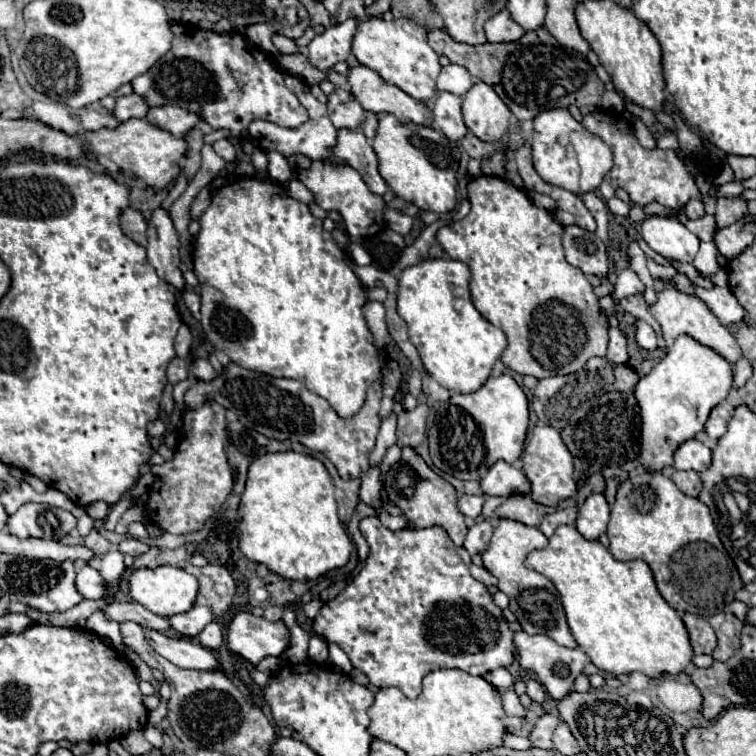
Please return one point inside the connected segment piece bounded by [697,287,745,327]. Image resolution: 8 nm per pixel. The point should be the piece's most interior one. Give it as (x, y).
(720, 299)

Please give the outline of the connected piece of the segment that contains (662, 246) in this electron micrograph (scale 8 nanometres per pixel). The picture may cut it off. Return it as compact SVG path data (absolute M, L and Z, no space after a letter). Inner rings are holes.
M673 215L645 217L643 235L653 251L675 261L691 263L699 251L699 239Z

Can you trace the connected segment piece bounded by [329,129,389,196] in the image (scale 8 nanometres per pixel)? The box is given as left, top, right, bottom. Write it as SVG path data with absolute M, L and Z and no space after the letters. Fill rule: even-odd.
M339 129L337 145L335 145L329 161L349 165L355 171L359 171L359 175L367 183L369 191L373 191L377 195L383 196L389 190L389 186L381 179L381 175L377 171L377 155L361 131Z

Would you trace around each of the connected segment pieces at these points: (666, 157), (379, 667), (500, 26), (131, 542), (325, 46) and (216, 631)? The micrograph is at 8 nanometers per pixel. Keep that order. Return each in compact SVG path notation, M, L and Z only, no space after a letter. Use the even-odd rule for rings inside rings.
M595 111L583 117L583 125L587 131L601 137L611 147L613 153L613 167L609 171L611 183L615 187L623 187L635 205L643 207L651 201L659 201L669 209L679 209L691 197L699 197L699 191L693 181L695 171L689 171L673 151L643 149L635 139L633 129L627 127L627 121L623 117L611 115L609 111Z
M365 517L361 519L361 533L369 543L369 555L367 555L367 563L361 569L361 573L353 579L351 585L347 585L333 601L325 603L319 611L319 615L313 619L313 629L317 635L321 635L327 643L335 643L339 645L347 657L351 659L353 667L363 671L369 681L377 687L399 687L409 699L415 699L421 693L421 679L429 673L429 671L437 671L437 669L461 669L469 675L485 675L487 671L493 671L497 667L509 667L515 661L515 651L511 649L511 629L501 613L501 609L493 603L491 595L487 593L487 587L483 583L479 583L477 579L471 577L469 567L461 561L461 557L455 551L453 541L447 537L447 533L443 533L443 529L439 527L427 527L427 529L399 529L399 531L389 531L387 527L381 525L379 517Z
M501 11L485 23L485 33L487 33L489 43L511 43L511 41L517 41L519 37L523 37L525 31L523 31L523 27L515 25L515 21L511 21L511 17L507 17L507 11Z
M127 537L125 541L121 541L121 543L117 545L117 549L119 549L121 553L125 553L125 555L139 557L139 555L143 555L143 553L147 553L147 551L149 551L149 545L145 545L145 543L143 543L143 541L139 541L139 539Z
M355 17L343 21L343 23L335 23L331 27L327 27L321 35L317 35L309 47L309 61L321 69L321 71L329 71L335 63L347 61L349 59L349 45L351 39L357 31L359 21Z
M211 621L201 633L199 633L199 641L201 645L209 647L209 649L219 649L223 645L223 633L221 633L221 627Z

